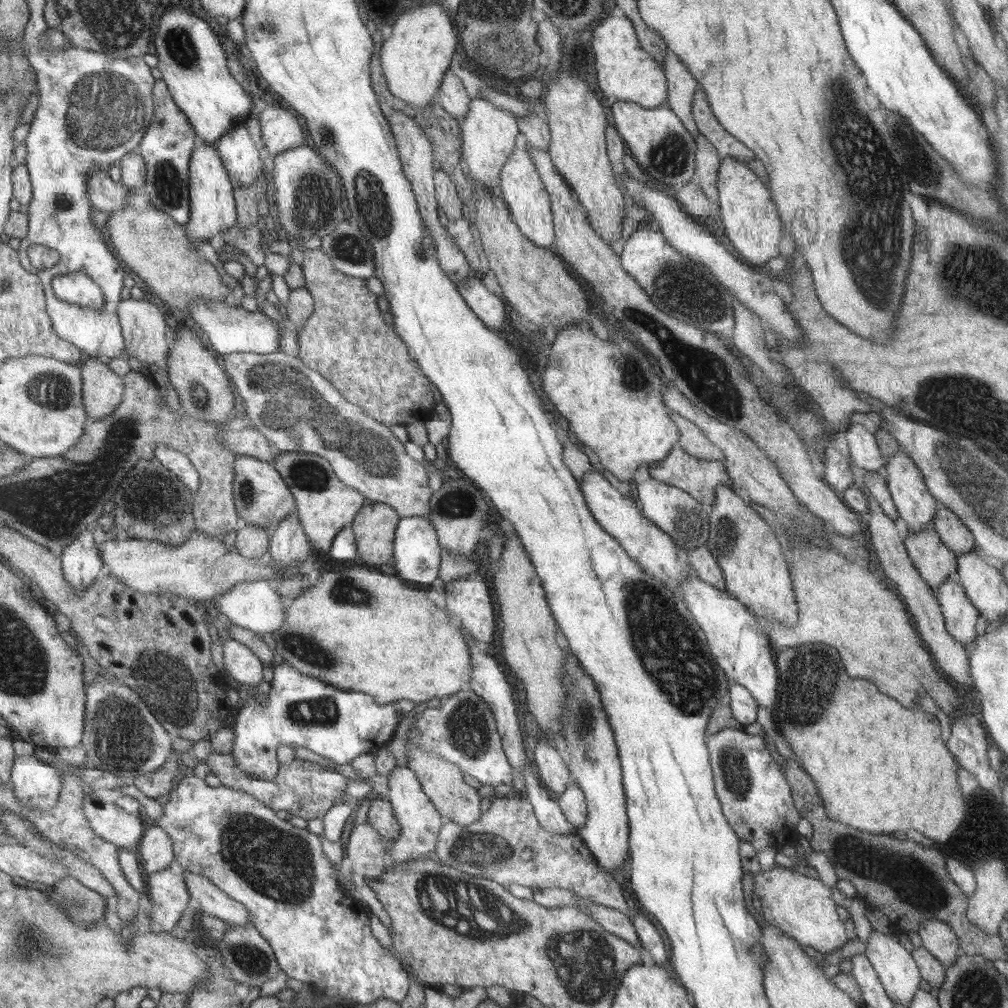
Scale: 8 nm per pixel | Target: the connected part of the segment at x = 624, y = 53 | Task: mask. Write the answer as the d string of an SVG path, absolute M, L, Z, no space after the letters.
M615 12L599 26L595 26L593 52L597 56L595 70L599 76L599 88L603 96L611 102L627 100L653 110L669 100L669 76L665 72L665 66L653 60L653 56L649 56L649 52L641 46L637 28L633 26L633 20L629 20L625 14Z

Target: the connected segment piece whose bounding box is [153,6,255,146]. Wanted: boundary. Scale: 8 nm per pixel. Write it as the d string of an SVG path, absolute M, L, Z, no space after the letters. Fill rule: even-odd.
M171 6L169 12L159 18L153 44L157 48L157 68L163 74L163 82L169 86L175 104L179 104L179 108L191 118L193 130L199 134L203 144L219 144L237 124L249 120L255 100L251 100L243 84L231 76L227 54L223 50L225 44L221 44L221 38L209 22L203 22L203 18L197 18L183 6Z

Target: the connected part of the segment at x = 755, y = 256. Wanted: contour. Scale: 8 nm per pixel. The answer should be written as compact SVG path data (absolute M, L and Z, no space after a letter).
M725 158L719 170L719 210L725 224L723 236L731 242L735 252L755 264L767 264L769 258L779 256L779 240L781 240L781 222L777 218L777 204L769 200L767 184L747 166L739 164L737 160Z

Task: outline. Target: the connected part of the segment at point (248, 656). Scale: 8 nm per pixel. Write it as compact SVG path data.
M227 640L223 650L223 662L225 670L237 684L249 684L257 688L263 682L265 662L245 644L237 640Z

